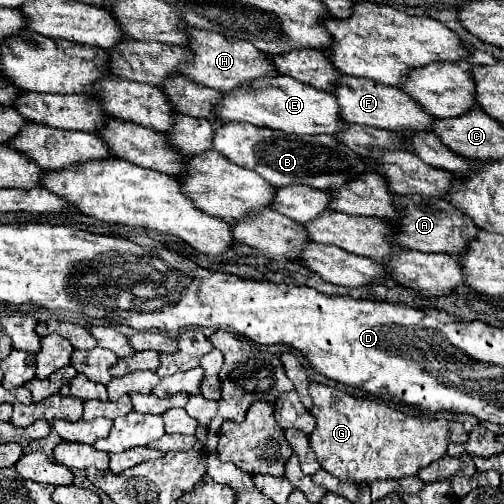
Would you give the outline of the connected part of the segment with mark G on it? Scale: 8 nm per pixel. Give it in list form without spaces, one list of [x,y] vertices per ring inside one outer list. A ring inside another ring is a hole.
[[[311,384],[309,394],[313,398],[311,414],[317,420],[309,444],[321,468],[343,482],[373,484],[375,480],[417,476],[421,468],[443,458],[451,442],[463,444],[469,438],[463,424],[455,420],[409,416],[379,400],[353,398],[343,390],[323,384]]]

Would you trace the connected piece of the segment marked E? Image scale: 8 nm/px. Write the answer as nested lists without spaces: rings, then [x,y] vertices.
[[[291,76],[261,78],[261,80],[255,80],[251,90],[237,88],[225,94],[225,98],[219,102],[217,116],[219,120],[227,120],[227,122],[233,122],[233,120],[249,122],[255,126],[267,126],[273,130],[281,130],[287,134],[299,134],[299,136],[305,136],[305,134],[337,136],[339,132],[343,132],[343,126],[347,124],[341,118],[339,102],[335,94],[311,88]]]

